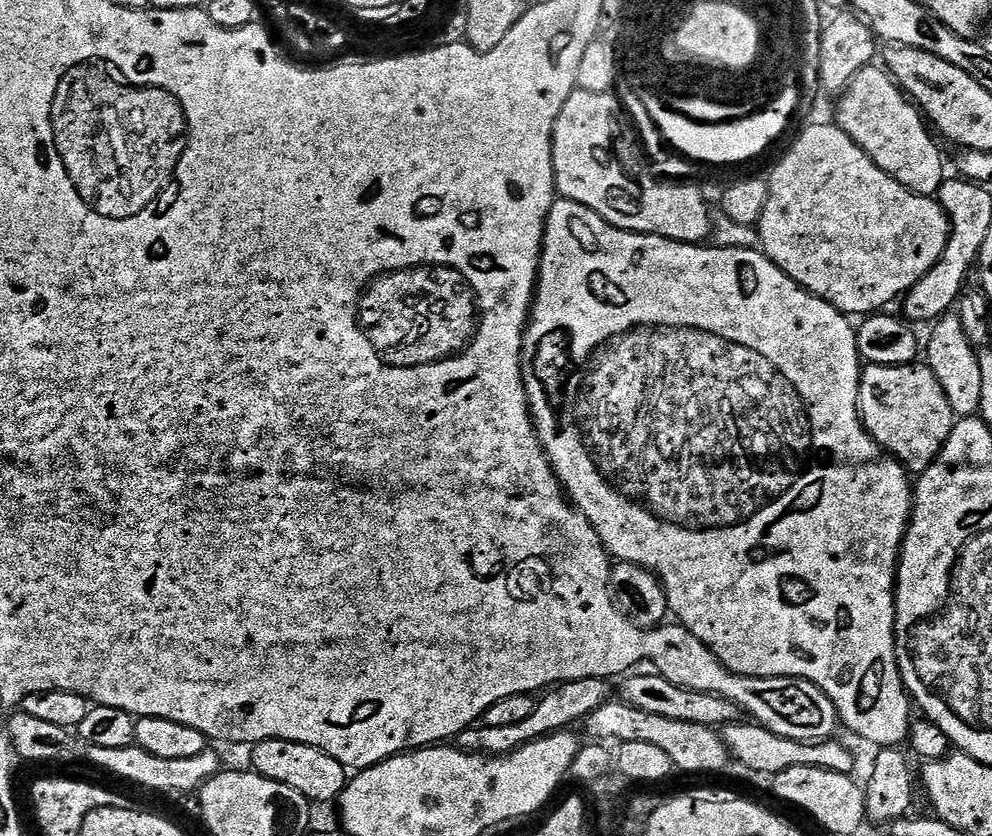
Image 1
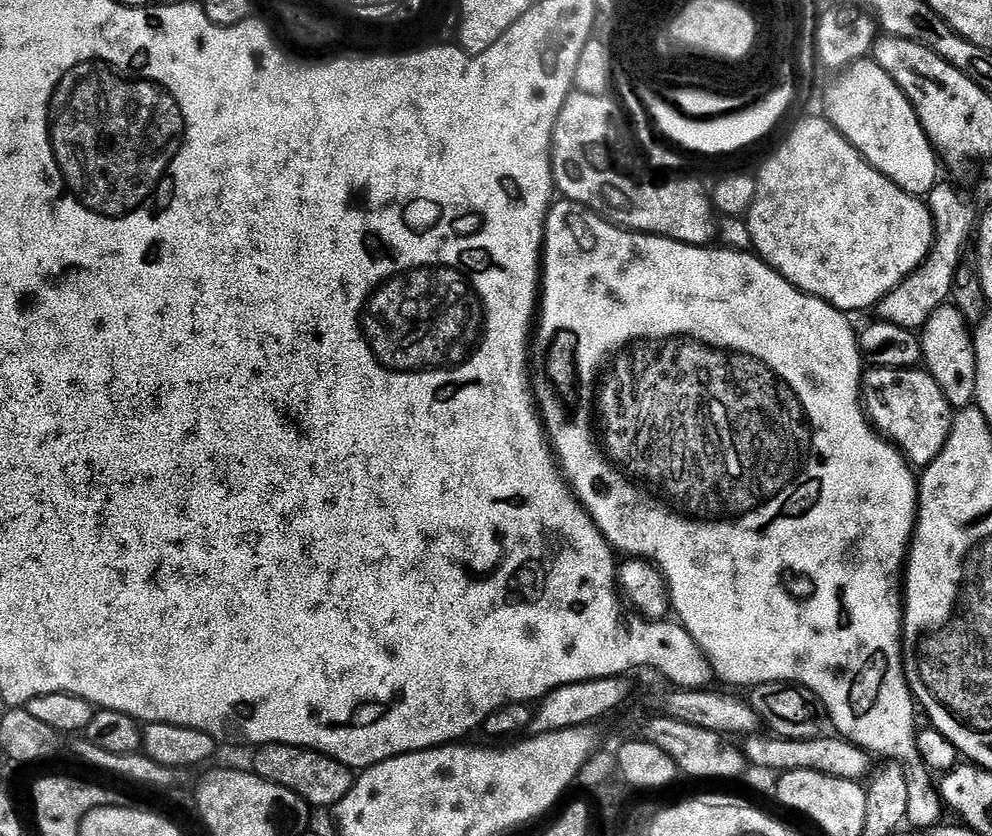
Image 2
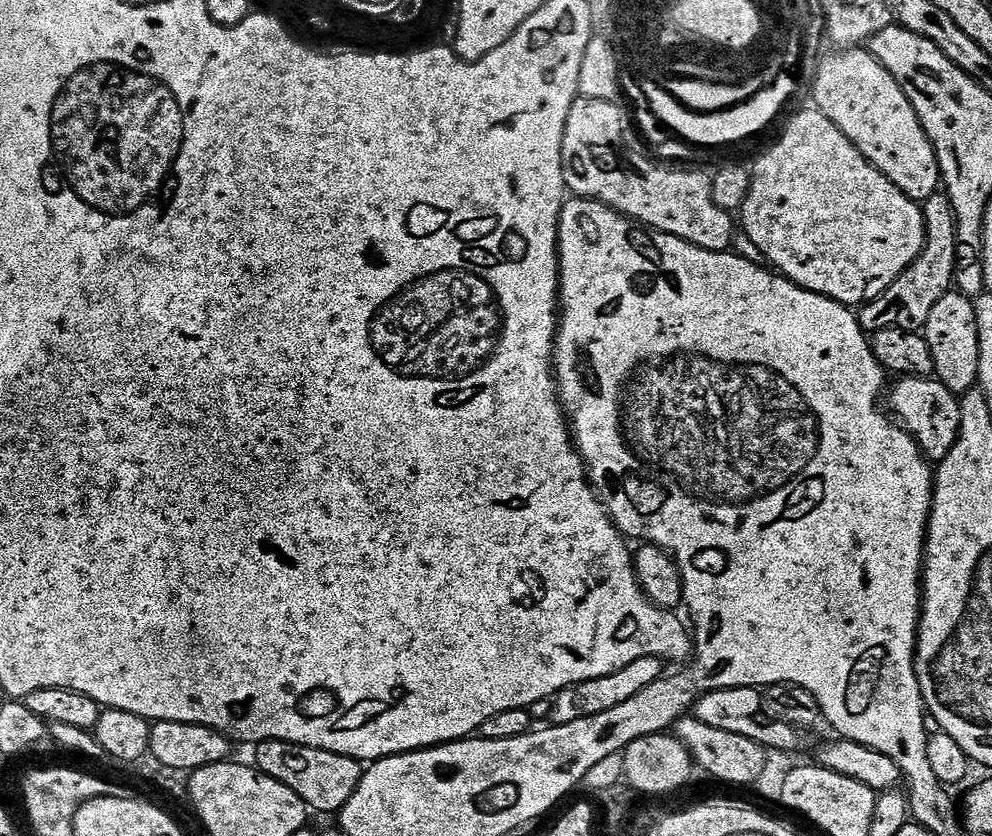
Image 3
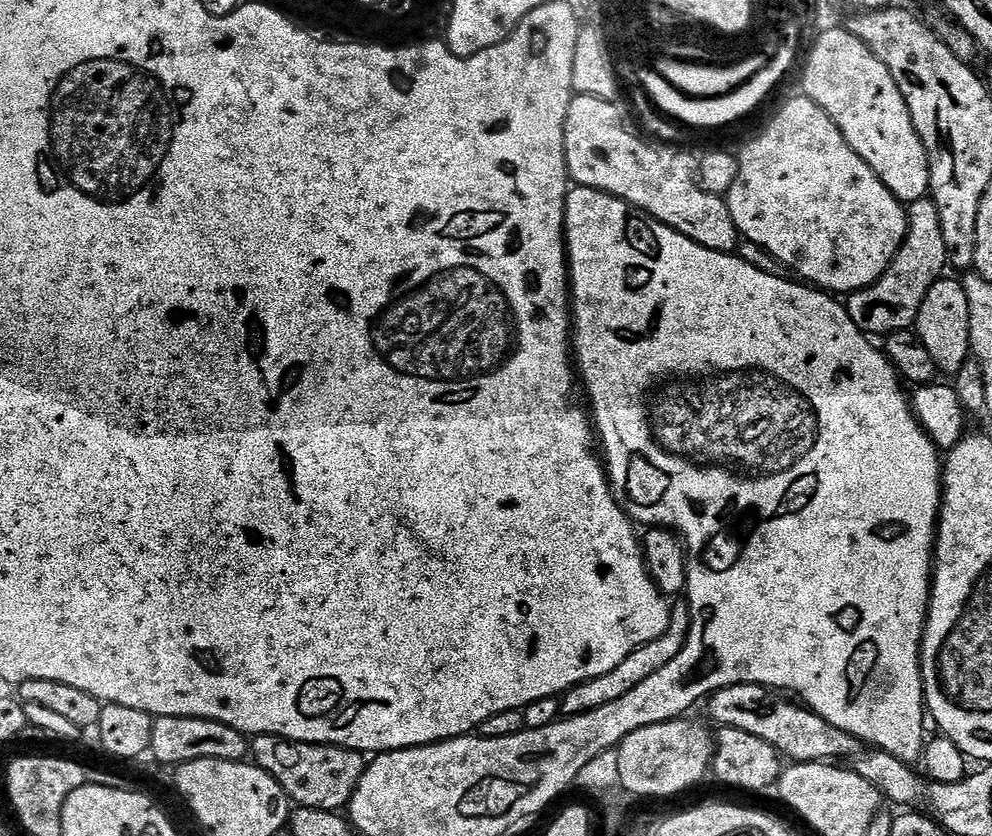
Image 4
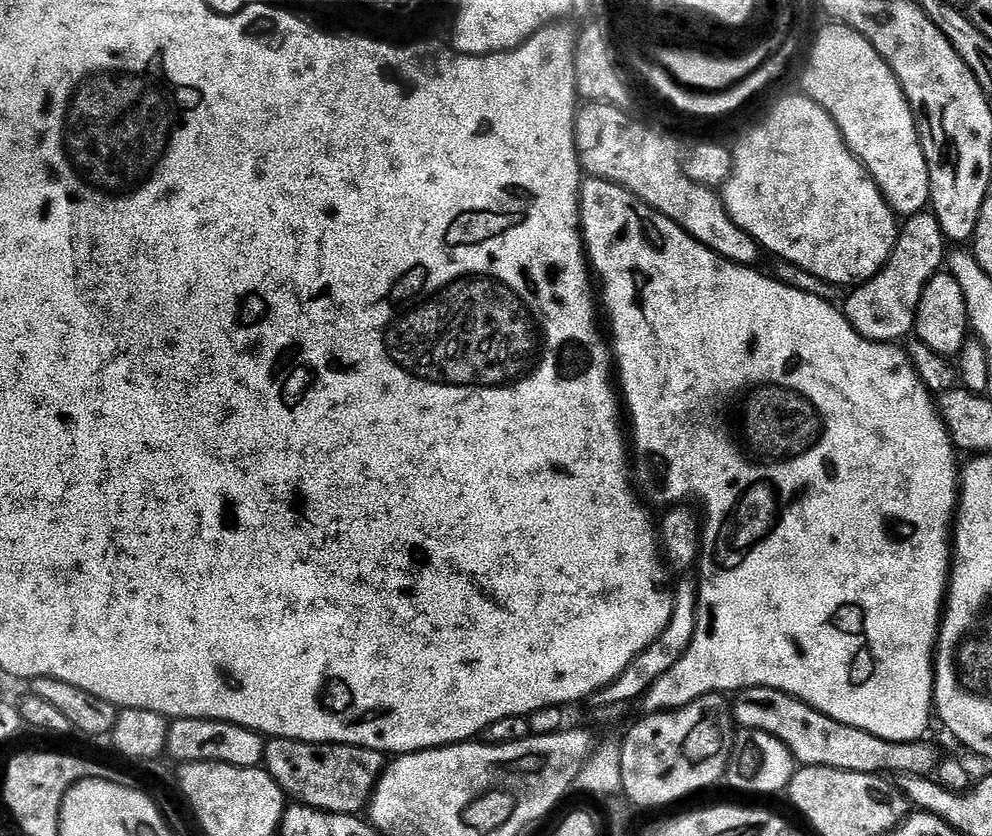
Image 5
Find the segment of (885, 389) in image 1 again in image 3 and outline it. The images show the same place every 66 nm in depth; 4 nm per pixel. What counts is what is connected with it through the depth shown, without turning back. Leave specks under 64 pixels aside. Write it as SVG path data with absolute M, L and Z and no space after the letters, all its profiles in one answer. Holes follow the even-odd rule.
M906 376L897 379L895 383L892 393L890 388L886 396L886 404L888 400L892 407L891 415L899 421L905 432L912 435L929 461L944 460L960 436L960 401L957 393L950 391L941 380L935 378Z

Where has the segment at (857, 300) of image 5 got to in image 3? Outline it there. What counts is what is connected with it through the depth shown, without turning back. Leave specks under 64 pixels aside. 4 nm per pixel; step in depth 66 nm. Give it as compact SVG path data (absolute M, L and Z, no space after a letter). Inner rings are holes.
M937 194L923 201L924 248L918 258L896 279L878 298L869 300L859 309L860 327L865 333L881 332L887 328L897 328L907 332L920 332L930 310L934 310L938 298L942 298L953 287L954 266L956 265L956 215L947 195Z

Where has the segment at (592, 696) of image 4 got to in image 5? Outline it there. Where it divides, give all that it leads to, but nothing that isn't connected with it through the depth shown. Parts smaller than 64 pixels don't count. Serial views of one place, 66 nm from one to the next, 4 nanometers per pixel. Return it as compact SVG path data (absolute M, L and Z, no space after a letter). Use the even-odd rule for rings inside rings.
M690 576L681 577L675 585L672 602L671 622L667 624L666 630L639 655L630 666L623 671L614 683L610 683L604 689L596 693L594 700L600 706L620 706L622 702L630 702L641 699L648 688L662 674L669 672L682 658L682 654L693 641L694 626L696 625L697 594L699 583Z

